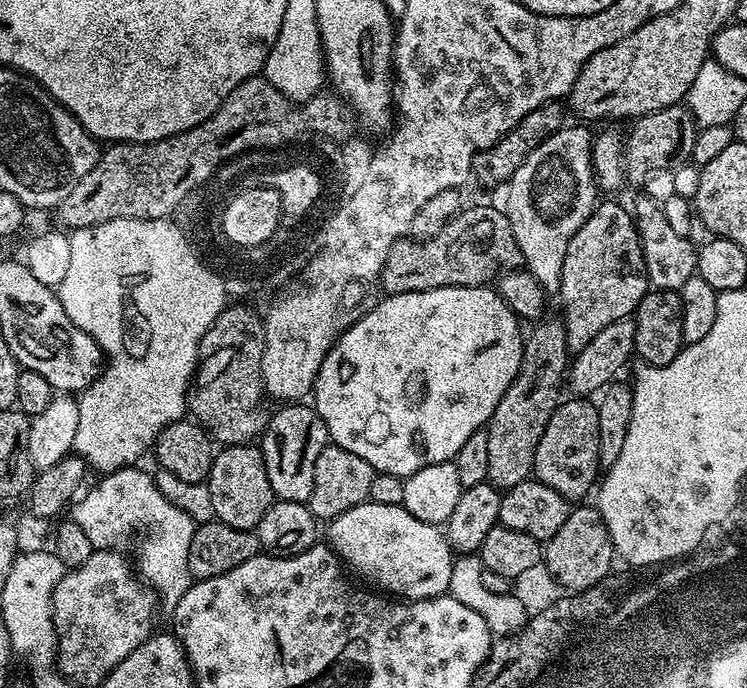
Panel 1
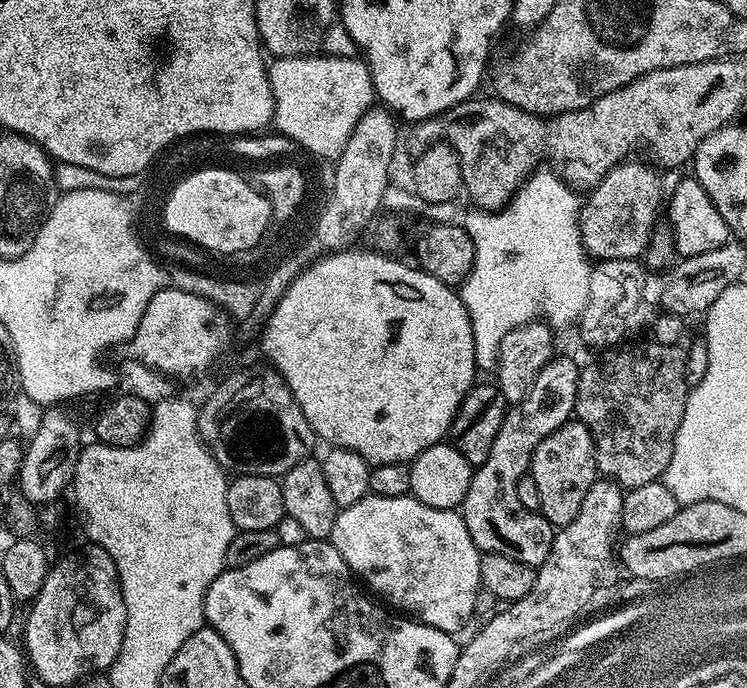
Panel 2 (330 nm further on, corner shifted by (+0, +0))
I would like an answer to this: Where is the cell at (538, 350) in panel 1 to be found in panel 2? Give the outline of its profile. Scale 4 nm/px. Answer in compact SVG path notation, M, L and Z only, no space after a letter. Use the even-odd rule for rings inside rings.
M629 158L614 166L602 182L587 193L580 210L580 233L584 251L597 261L635 260L645 255L650 237L657 227L656 214L661 213L660 176L651 163L643 164L637 158Z

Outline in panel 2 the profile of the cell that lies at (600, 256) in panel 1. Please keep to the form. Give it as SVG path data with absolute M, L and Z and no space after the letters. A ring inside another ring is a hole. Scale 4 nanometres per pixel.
M560 355L549 364L542 366L541 372L534 378L529 393L521 401L509 407L506 418L502 422L502 430L498 430L498 438L494 438L494 446L490 446L490 458L486 458L486 462L482 462L473 471L472 481L466 490L466 498L462 505L462 515L466 530L481 553L506 554L506 558L518 558L518 562L526 562L533 566L546 562L552 549L554 525L539 512L531 512L526 510L526 506L522 506L522 501L518 499L518 478L529 475L532 467L532 452L538 450L538 442L542 442L542 438L554 434L554 430L558 430L573 419L580 370L579 363L575 364L570 357Z

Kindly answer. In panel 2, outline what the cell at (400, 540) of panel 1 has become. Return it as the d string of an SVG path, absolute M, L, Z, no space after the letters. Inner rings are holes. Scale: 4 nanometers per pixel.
M369 494L354 502L354 506L337 511L330 543L338 550L338 554L342 554L351 572L358 574L365 585L368 583L377 592L377 597L385 596L393 604L393 609L411 614L421 624L429 624L443 632L456 634L468 619L473 619L476 595L482 591L482 553L470 538L463 515L459 511L431 508L411 494L398 498L382 498Z

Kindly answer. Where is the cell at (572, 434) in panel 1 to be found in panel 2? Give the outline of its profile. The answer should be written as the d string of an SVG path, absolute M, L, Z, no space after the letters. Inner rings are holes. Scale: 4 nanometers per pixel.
M573 418L554 430L554 434L542 438L542 442L538 442L538 450L532 452L530 474L538 485L540 515L545 516L554 526L574 522L574 518L578 518L578 510L582 510L586 490L590 490L590 486L598 478L592 431Z

